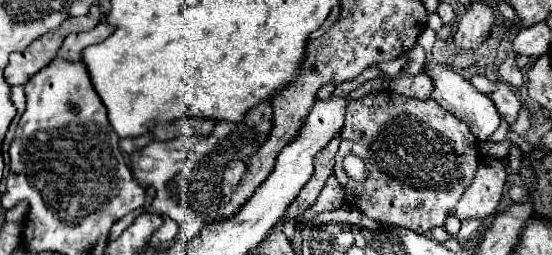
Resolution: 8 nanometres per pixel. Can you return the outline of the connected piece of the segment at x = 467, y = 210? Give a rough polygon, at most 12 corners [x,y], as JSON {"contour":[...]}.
{"contour":[[482,162],[456,204],[460,222],[488,218],[500,204],[508,170]]}

